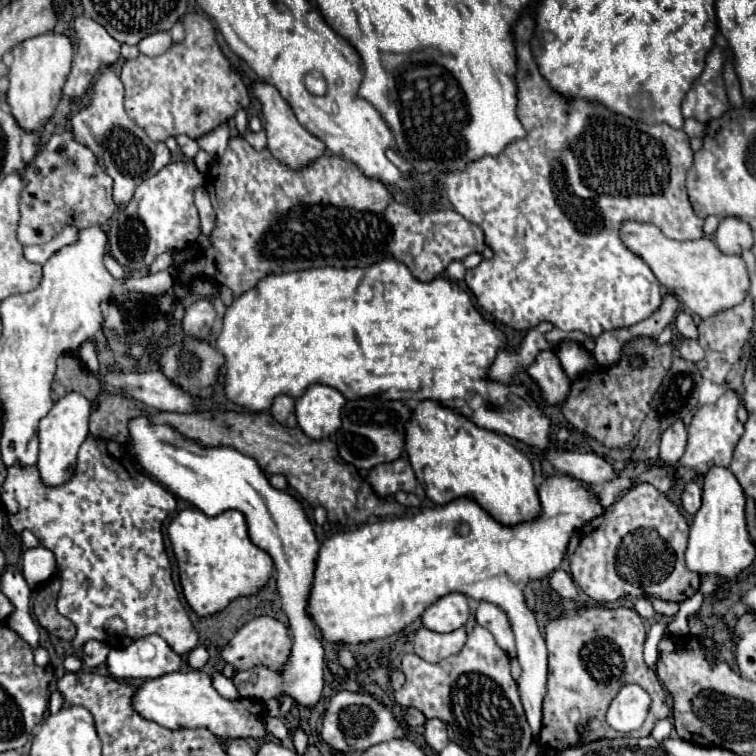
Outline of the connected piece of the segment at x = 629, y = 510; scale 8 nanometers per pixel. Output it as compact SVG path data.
M637 483L629 489L617 503L605 509L603 515L583 525L571 539L567 549L567 559L571 563L573 581L597 603L617 601L631 595L639 597L659 597L665 601L681 603L699 591L701 579L697 573L689 571L685 565L685 547L687 547L689 523L679 507L669 499L669 493L661 493L649 483Z

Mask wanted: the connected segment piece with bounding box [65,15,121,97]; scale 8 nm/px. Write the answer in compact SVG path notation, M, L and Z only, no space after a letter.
M77 17L75 19L75 33L77 33L77 51L73 57L73 67L69 79L65 83L67 97L81 97L97 71L101 67L113 65L119 59L121 43L115 41L105 27L101 27L91 17Z

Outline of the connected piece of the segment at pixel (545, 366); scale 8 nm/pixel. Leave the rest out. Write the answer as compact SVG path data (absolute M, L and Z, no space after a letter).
M553 349L541 351L537 355L537 359L527 367L527 373L537 381L537 385L541 387L543 399L547 403L563 403L567 393L569 393L569 385L571 379L567 377L567 373L563 371L559 357Z

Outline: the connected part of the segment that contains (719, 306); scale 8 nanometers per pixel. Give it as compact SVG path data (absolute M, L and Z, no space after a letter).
M637 221L623 223L621 237L631 251L645 259L645 263L653 269L659 283L665 285L667 289L673 289L681 303L701 319L713 317L743 303L749 293L751 279L747 263L741 259L741 255L721 253L715 241L709 237L701 237L695 241L675 241L665 237L661 229L653 227L651 223Z

